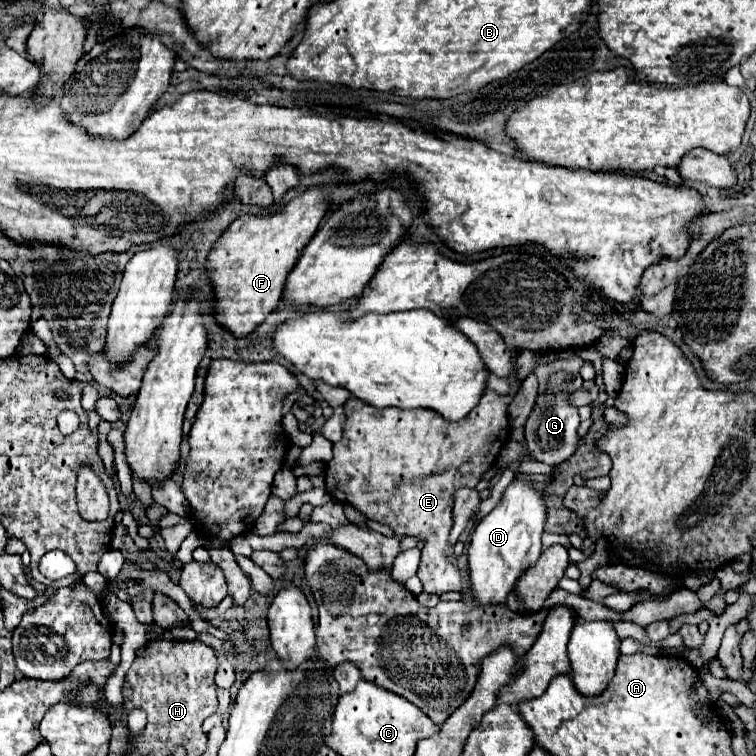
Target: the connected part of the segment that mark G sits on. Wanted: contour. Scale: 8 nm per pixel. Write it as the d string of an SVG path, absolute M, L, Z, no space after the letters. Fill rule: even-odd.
M554 372L554 374L548 376L546 390L538 394L534 410L532 410L532 414L530 414L530 418L526 420L526 426L524 426L526 446L528 446L530 456L536 462L558 466L574 454L574 450L580 442L580 438L578 438L580 418L578 418L578 408L568 400L568 392L578 390L580 386L582 386L582 376L580 374Z

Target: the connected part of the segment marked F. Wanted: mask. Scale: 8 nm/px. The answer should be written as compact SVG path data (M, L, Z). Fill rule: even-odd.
M322 186L310 188L276 216L244 214L218 238L204 264L214 288L216 324L236 338L244 338L280 304L288 272L294 268L300 252L312 240L326 214L328 204L322 196Z

